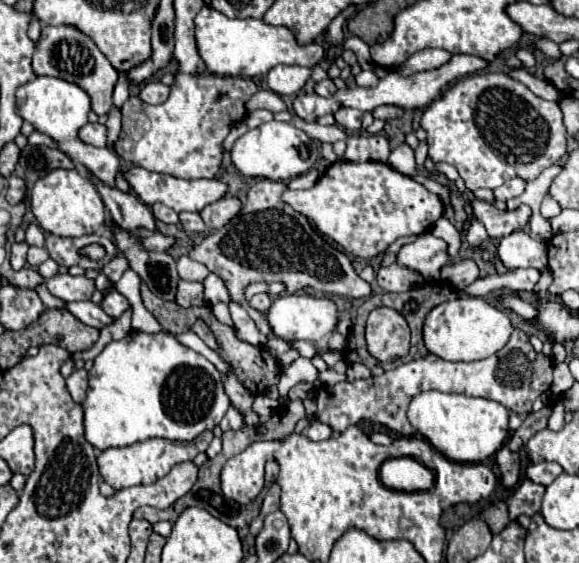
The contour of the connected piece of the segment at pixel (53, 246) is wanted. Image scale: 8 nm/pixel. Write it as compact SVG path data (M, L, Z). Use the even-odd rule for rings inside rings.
M48 234L46 236L46 250L50 254L52 260L56 260L58 264L62 266L80 266L84 270L92 268L92 270L102 270L106 266L106 262L110 262L112 258L116 258L118 250L114 246L114 242L110 238L104 238L104 236L98 236L98 234L88 234L88 236L80 236L80 238L62 238L62 236L54 236L54 234ZM86 244L102 244L106 248L106 256L100 260L100 262L92 262L84 256L78 254L78 250Z

